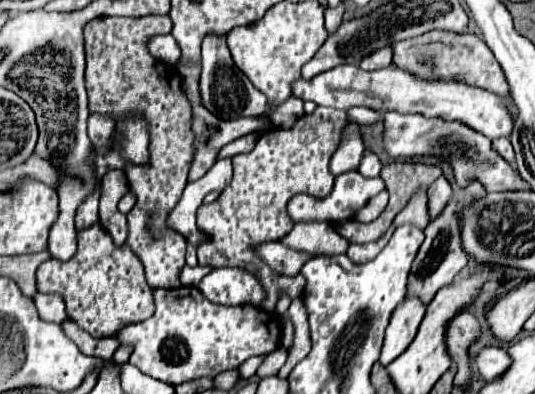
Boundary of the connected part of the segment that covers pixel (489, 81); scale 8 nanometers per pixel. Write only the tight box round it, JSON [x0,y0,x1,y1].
[392,31,508,97]

